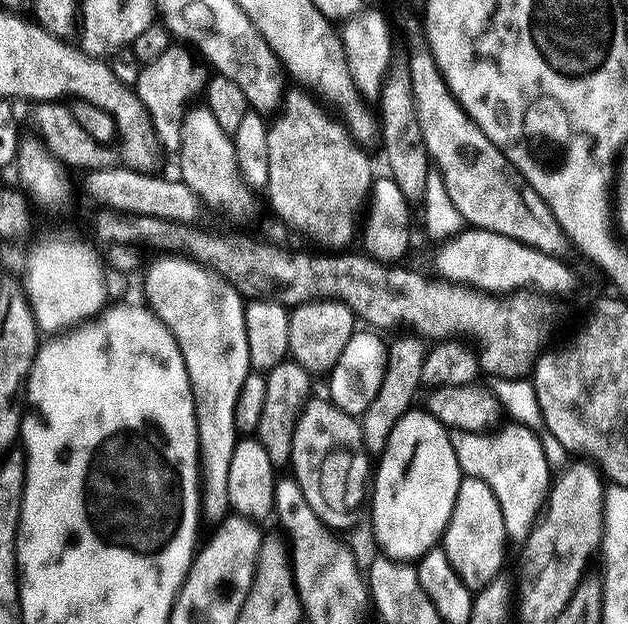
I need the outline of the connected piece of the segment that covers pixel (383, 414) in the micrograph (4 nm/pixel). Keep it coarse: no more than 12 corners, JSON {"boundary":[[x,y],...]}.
{"boundary":[[407,334],[387,352],[379,394],[359,417],[366,453],[391,430],[422,387],[426,345]]}

